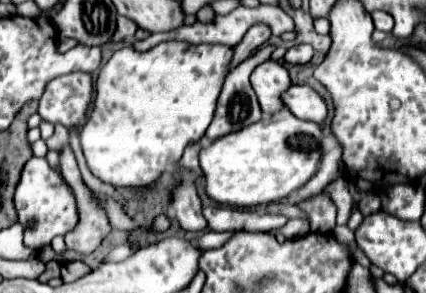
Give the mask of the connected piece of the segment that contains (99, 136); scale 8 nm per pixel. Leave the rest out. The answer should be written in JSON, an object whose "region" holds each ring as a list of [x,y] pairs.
{"region":[[[180,40],[160,42],[146,52],[136,52],[132,46],[114,52],[100,68],[94,108],[80,130],[80,144],[90,172],[116,188],[146,188],[158,180],[166,168],[182,158],[186,146],[202,140],[214,118],[232,52],[234,48],[224,44],[188,44]]]}

